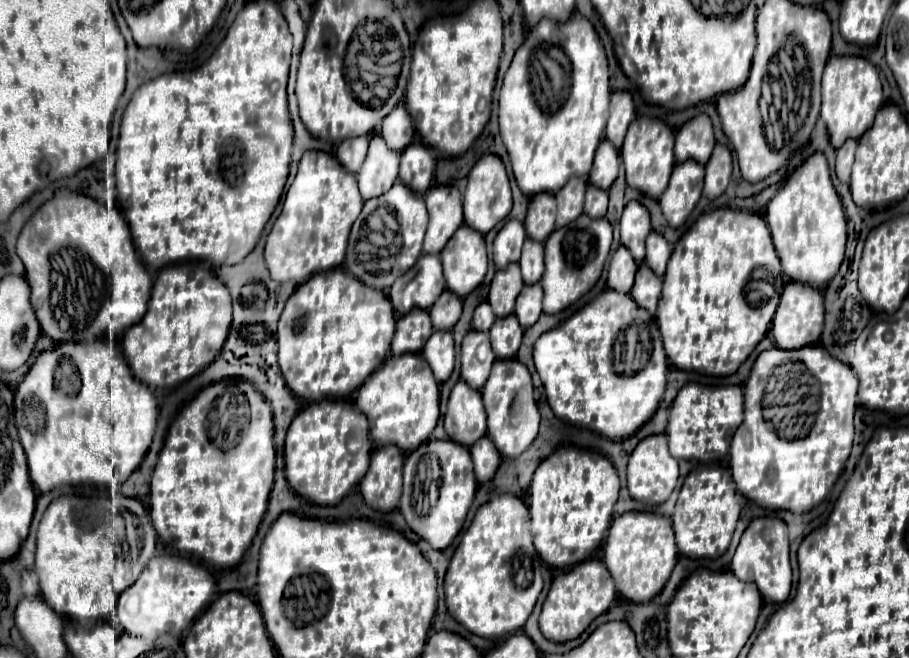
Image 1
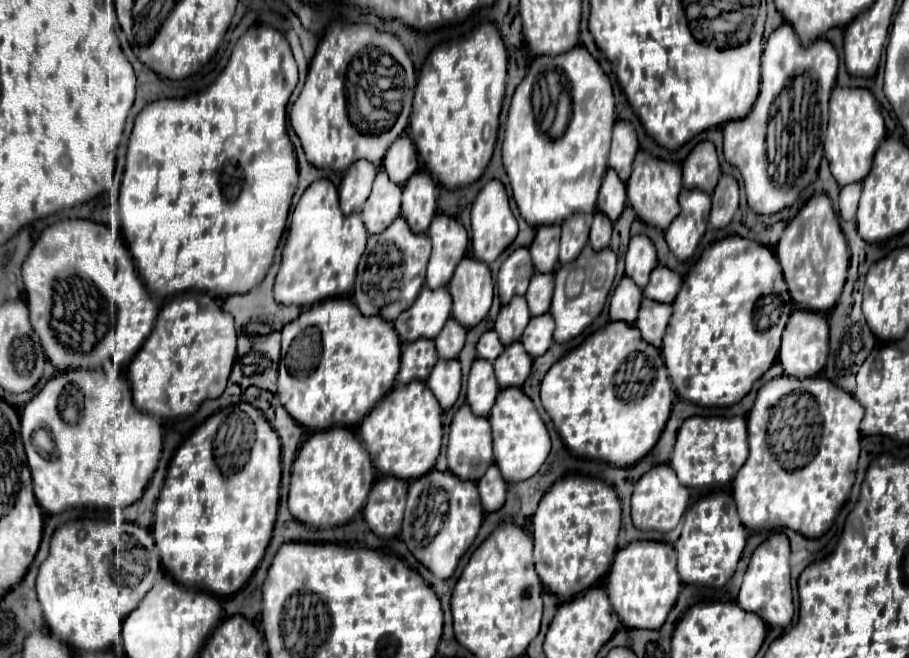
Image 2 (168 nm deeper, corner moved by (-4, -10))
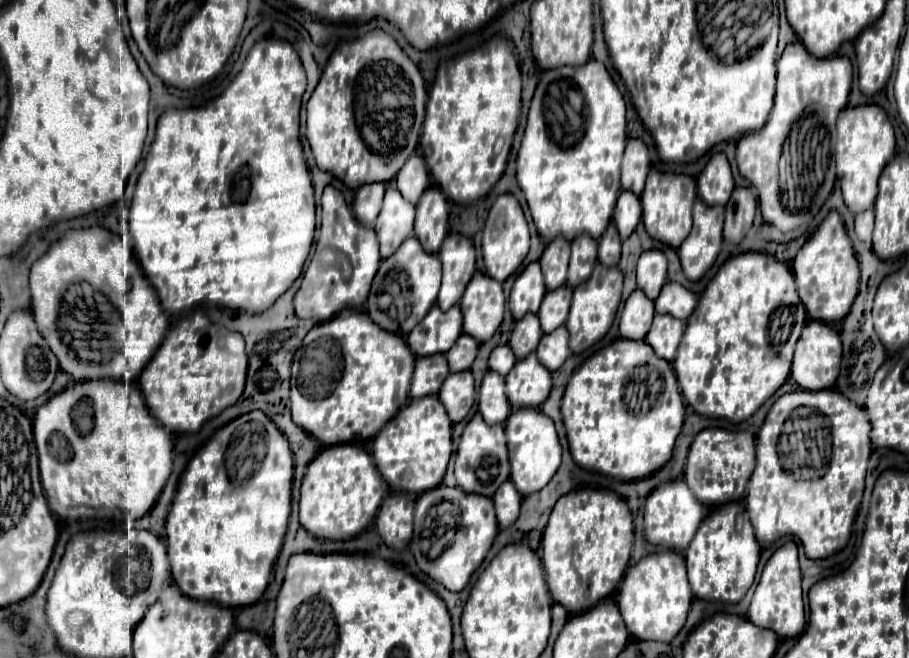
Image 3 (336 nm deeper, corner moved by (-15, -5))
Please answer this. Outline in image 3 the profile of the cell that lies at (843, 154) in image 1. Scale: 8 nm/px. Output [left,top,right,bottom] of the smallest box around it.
[855,209,873,243]

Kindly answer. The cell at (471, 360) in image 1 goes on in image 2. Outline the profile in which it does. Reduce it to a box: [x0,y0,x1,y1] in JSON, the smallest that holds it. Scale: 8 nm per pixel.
[466,358,500,416]

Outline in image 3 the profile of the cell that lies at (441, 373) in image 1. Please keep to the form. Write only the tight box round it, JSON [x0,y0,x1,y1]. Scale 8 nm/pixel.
[439,371,475,423]

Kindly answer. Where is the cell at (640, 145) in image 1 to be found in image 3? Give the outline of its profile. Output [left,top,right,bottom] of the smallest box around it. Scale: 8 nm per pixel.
[641,169,697,249]

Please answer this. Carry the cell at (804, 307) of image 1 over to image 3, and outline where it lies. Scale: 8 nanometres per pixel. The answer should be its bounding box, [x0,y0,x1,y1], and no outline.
[791,321,841,389]

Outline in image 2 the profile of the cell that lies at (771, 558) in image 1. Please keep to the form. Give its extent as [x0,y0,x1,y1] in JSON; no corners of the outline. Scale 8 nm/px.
[738,534,794,626]

